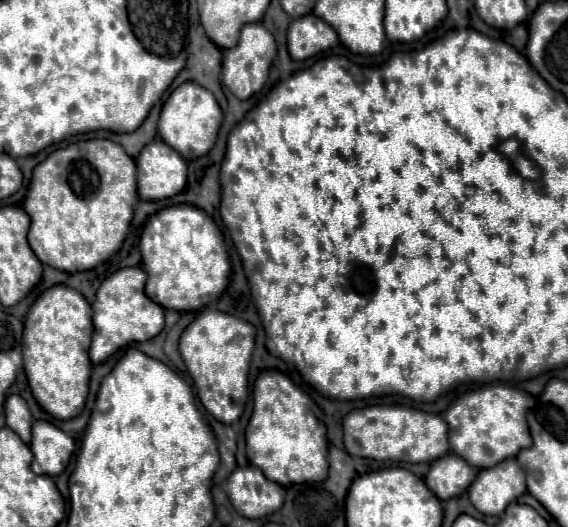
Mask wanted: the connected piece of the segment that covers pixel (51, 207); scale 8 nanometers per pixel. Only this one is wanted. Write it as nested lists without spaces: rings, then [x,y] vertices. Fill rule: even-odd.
[[[91,139],[61,147],[49,153],[45,161],[41,161],[33,169],[31,185],[23,201],[23,209],[31,217],[29,245],[37,259],[53,269],[61,269],[67,273],[89,271],[119,251],[129,231],[133,205],[137,203],[137,199],[135,161],[123,151],[121,145],[109,139]]]

